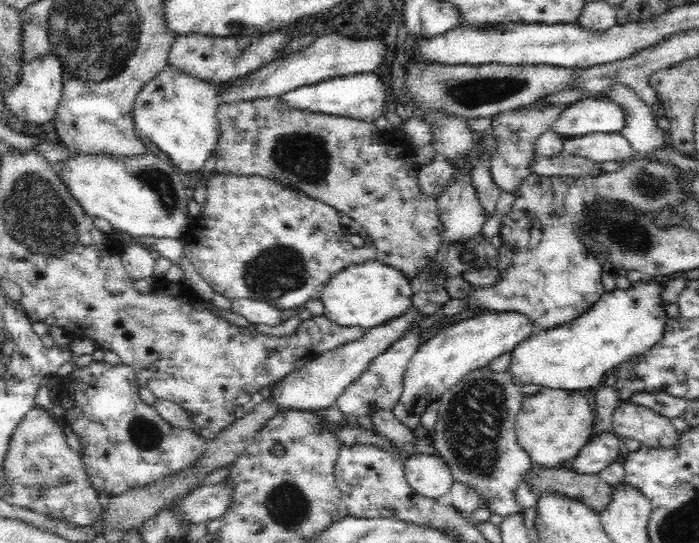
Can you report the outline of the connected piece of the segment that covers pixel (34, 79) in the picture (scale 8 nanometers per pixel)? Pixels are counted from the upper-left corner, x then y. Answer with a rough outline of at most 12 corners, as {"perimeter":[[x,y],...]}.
{"perimeter":[[57,56],[24,64],[2,106],[24,124],[55,118],[63,93]]}

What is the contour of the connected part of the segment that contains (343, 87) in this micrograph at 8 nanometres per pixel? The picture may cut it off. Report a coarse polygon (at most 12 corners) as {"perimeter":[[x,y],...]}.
{"perimeter":[[356,74],[302,86],[277,99],[288,108],[375,122],[384,83]]}

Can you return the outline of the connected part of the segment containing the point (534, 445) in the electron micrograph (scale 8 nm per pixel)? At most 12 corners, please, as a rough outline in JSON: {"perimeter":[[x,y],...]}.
{"perimeter":[[578,391],[526,394],[517,440],[532,463],[559,467],[591,440]]}

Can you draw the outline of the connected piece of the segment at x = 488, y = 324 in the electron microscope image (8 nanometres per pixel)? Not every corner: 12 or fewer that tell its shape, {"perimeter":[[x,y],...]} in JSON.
{"perimeter":[[516,311],[448,325],[420,344],[392,410],[428,405],[536,332]]}

